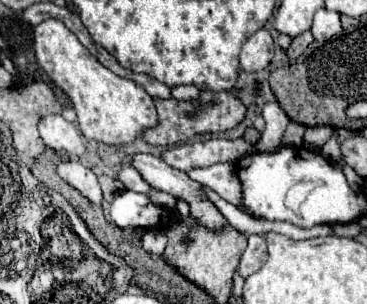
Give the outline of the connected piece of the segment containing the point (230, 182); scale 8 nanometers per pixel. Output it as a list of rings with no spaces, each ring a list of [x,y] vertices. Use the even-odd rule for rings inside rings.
[[[216,163],[204,169],[192,169],[190,179],[198,181],[204,187],[210,187],[216,191],[224,201],[232,203],[240,211],[246,211],[242,205],[242,185],[236,179],[236,169],[230,163]]]

